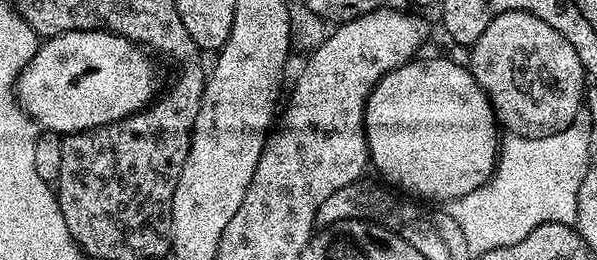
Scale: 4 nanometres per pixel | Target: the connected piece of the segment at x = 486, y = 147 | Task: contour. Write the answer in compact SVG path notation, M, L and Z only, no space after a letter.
M413 58L407 64L403 64L402 67L395 68L390 74L383 76L374 86L374 90L368 99L368 105L364 107L364 135L368 138L368 154L371 167L373 169L376 167L385 176L383 179L389 185L395 186L397 189L405 188L405 190L400 190L408 194L415 194L417 197L429 196L432 199L429 201L432 202L445 202L458 196L468 195L482 187L486 181L491 180L492 172L496 168L496 157L498 155L498 135L496 136L498 121L496 119L496 111L492 109L488 96L482 90L482 86L478 86L478 82L473 78L471 71L465 65L463 68L462 65L455 64L452 60L420 59Z

